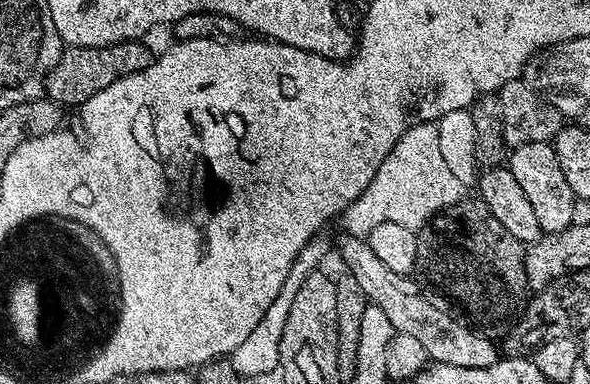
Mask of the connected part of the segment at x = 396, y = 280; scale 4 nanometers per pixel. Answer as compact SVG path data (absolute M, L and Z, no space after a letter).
M344 235L343 241L339 244L339 256L343 259L346 271L353 278L357 278L361 290L365 290L368 301L377 305L381 310L385 310L385 314L389 318L389 322L393 322L396 333L409 334L409 338L417 338L417 342L421 342L421 346L425 346L428 357L436 364L448 364L449 366L469 366L470 368L480 368L481 366L493 366L500 360L501 352L487 336L482 336L470 323L462 324L455 316L450 316L445 309L439 304L434 304L425 293L419 289L419 284L410 275L402 276L393 270L389 270L389 266L385 266L385 262L381 262L381 258L377 258L377 254L373 254L370 243L366 239Z

